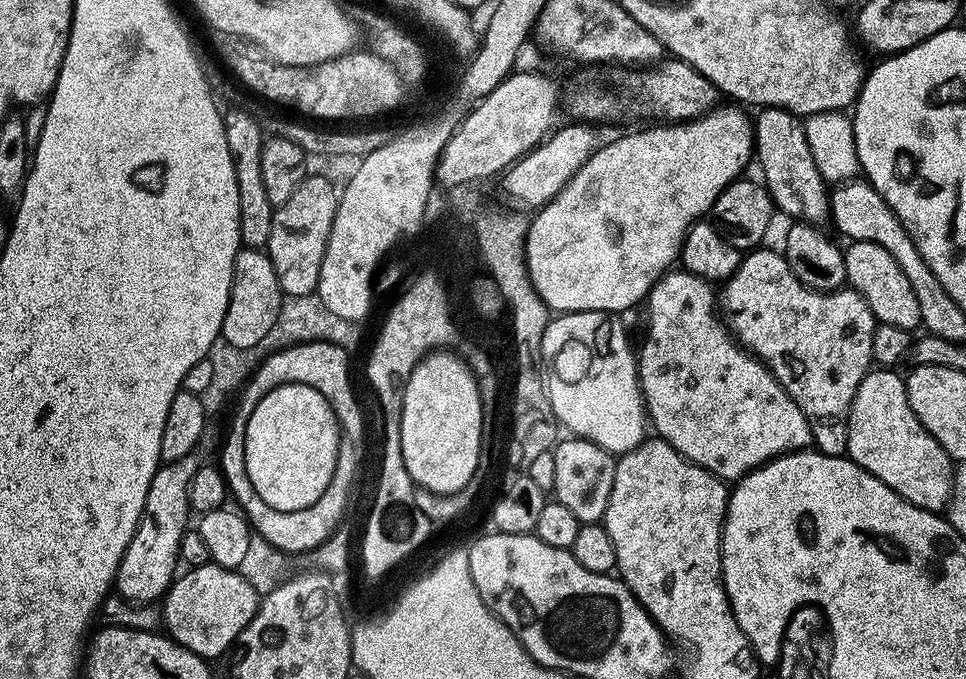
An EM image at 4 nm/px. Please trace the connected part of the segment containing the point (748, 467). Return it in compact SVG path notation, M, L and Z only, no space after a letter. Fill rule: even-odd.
M672 270L663 278L656 281L652 286L652 291L646 297L648 304L648 333L644 336L644 345L638 348L638 379L640 381L640 391L644 393L644 406L647 419L656 427L655 435L664 440L678 454L682 454L690 462L702 466L710 474L714 474L718 479L725 482L739 481L740 477L747 476L756 468L761 468L768 461L776 459L778 456L786 456L789 452L798 452L807 449L812 444L810 426L798 410L798 406L786 394L786 390L775 380L771 372L749 354L733 337L730 335L725 321L718 315L718 296L712 293L713 285L705 280L703 276L696 276L687 270Z

